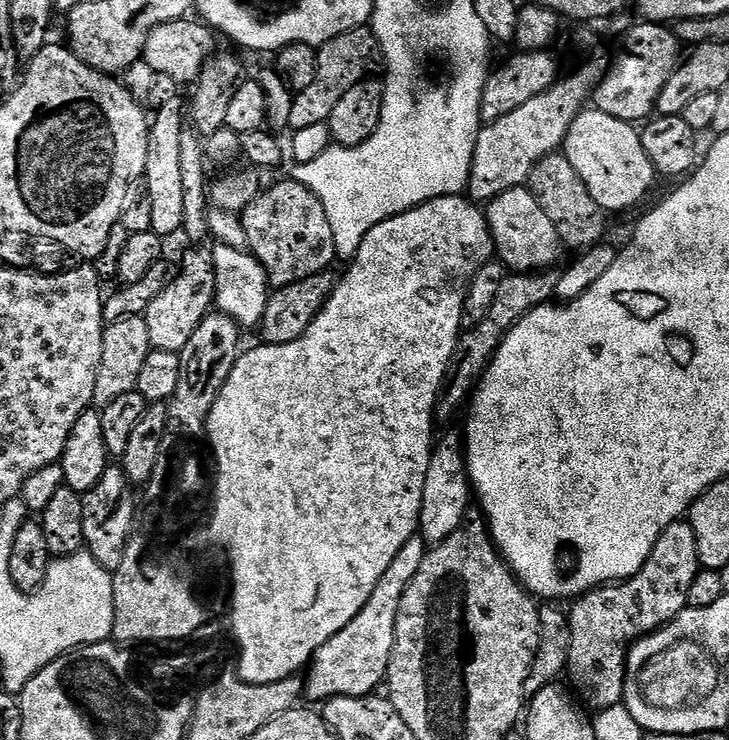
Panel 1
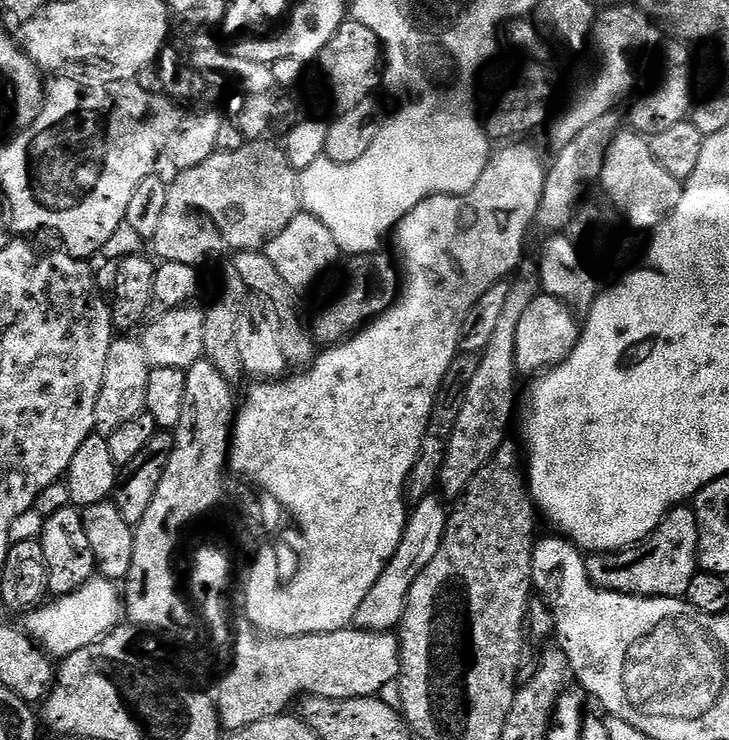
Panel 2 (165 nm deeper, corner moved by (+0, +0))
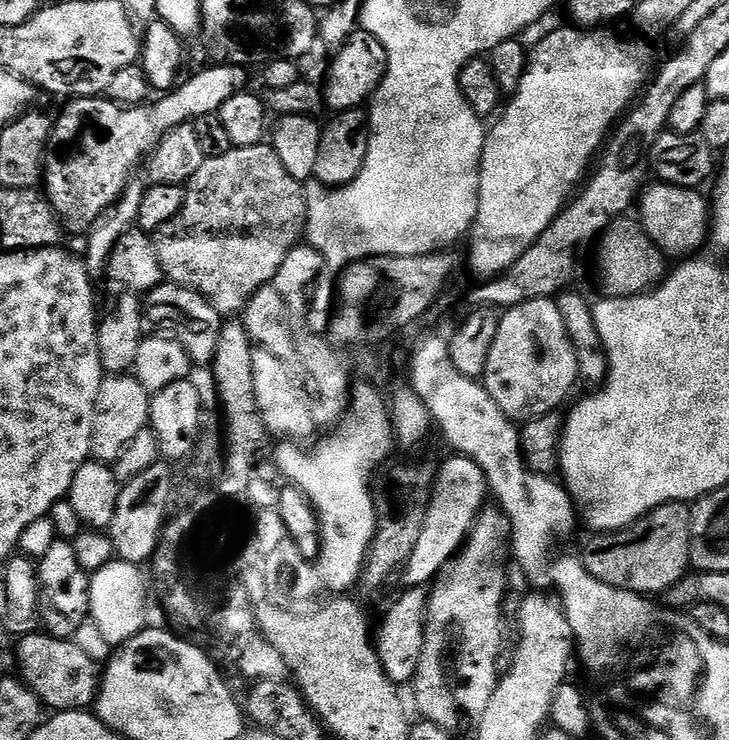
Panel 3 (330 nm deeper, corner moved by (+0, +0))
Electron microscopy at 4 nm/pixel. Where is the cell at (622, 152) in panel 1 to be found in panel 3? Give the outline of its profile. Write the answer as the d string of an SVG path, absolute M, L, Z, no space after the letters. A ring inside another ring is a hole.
M663 182L650 184L638 196L638 221L649 238L668 258L688 258L703 249L710 235L710 204L706 196L703 196L703 191L679 188Z

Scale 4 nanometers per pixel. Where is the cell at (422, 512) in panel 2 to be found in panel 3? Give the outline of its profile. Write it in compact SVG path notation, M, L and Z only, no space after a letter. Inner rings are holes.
M459 454L449 457L444 465L441 463L436 469L436 481L432 484L432 497L426 510L422 534L418 534L414 552L402 569L402 577L408 588L428 586L435 581L445 565L463 548L468 533L472 531L472 524L480 515L480 509L485 507L484 496L489 495L488 480L478 462Z

